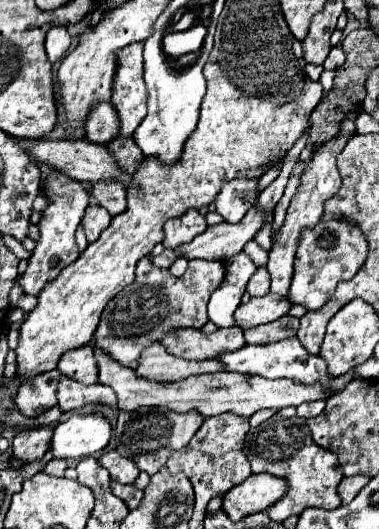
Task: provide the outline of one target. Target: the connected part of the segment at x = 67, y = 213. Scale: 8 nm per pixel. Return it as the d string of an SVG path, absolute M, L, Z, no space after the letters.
M52 171L52 175L46 179L44 193L50 199L50 205L44 209L42 219L38 223L40 239L36 243L36 249L34 249L34 253L28 261L28 267L22 275L22 281L20 281L26 295L32 295L32 291L42 291L48 281L58 277L64 267L72 265L78 259L80 249L76 245L74 231L76 231L76 227L78 227L88 203L90 203L88 191L78 181L66 177L64 173L58 173L58 171Z

